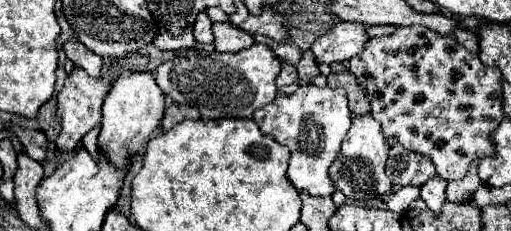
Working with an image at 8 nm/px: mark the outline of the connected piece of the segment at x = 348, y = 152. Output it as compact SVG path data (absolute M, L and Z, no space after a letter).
M371 113L361 115L359 119L353 117L351 129L343 139L341 153L331 165L331 181L335 183L335 189L339 189L349 201L369 201L377 195L385 195L391 191L391 181L385 175L385 161L387 161L387 139L381 135L379 123L371 119Z

